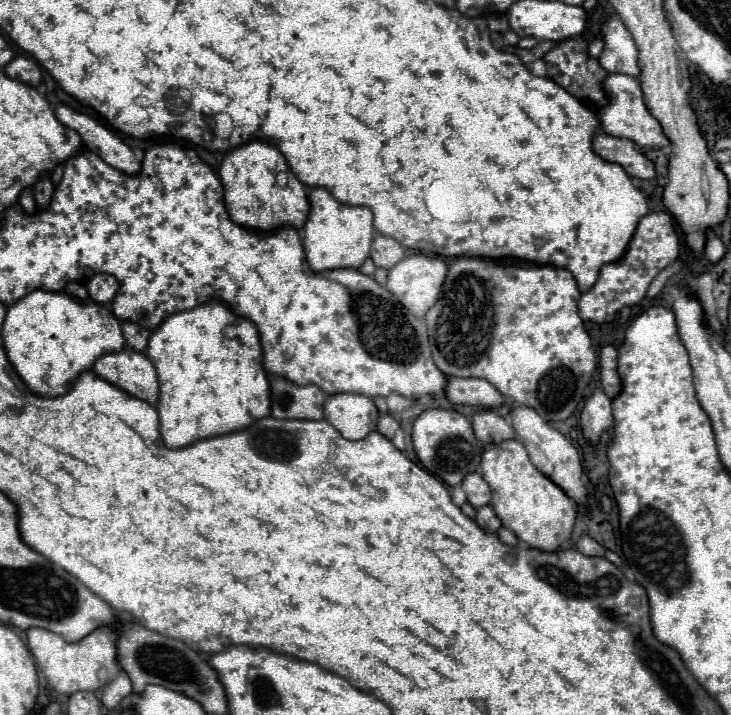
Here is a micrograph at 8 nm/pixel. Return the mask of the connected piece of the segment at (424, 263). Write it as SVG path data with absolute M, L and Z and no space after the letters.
M413 254L403 258L399 264L395 264L395 268L389 270L389 278L387 278L387 290L409 310L415 312L415 316L423 318L427 314L427 310L435 304L435 300L439 298L443 280L447 274L447 266L441 258L437 256L425 256L425 254Z

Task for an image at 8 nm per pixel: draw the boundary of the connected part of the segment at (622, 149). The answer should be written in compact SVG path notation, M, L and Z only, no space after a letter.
M605 132L595 134L593 150L607 162L617 162L625 168L625 172L639 180L655 178L655 164L643 154L643 150L627 138L615 138Z

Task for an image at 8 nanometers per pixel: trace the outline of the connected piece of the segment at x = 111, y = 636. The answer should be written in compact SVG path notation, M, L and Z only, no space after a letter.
M15 628L17 636L29 646L39 670L47 678L49 686L59 694L73 694L73 692L97 692L115 676L119 676L121 668L115 660L115 640L117 634L111 628L97 628L87 638L75 644L67 644L59 634L53 634L43 628L29 628L27 631Z

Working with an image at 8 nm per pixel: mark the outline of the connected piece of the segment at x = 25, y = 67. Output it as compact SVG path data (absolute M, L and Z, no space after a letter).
M17 56L11 60L11 64L5 66L5 74L13 80L19 80L29 86L39 86L41 82L41 68L39 64L29 56Z

